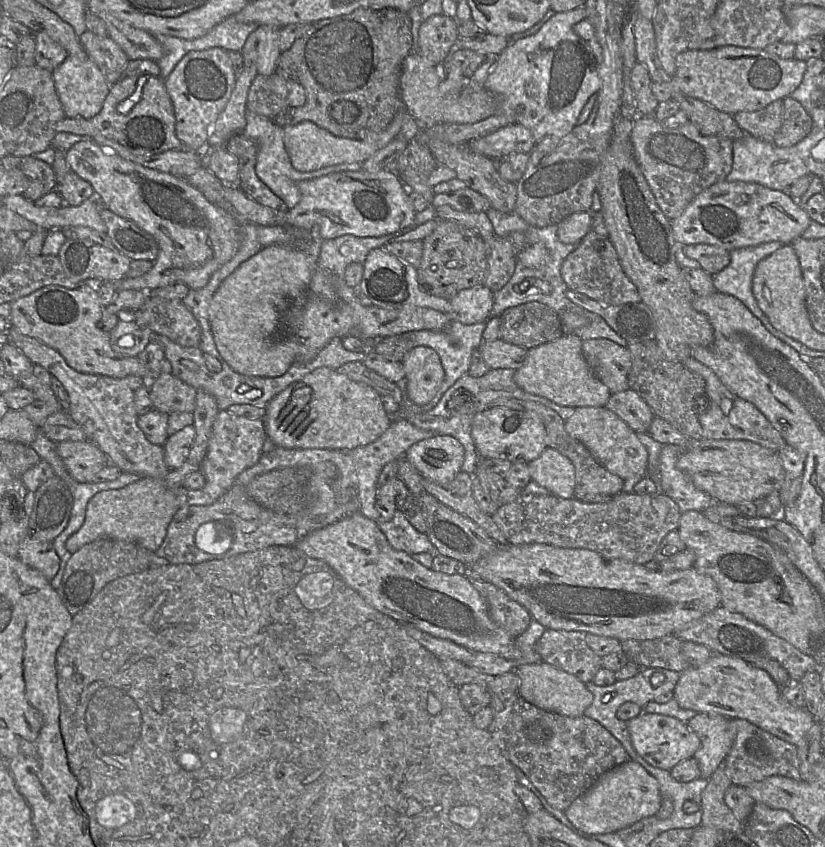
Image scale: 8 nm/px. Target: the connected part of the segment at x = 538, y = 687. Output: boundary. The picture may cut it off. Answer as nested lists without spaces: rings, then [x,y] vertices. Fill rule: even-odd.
[[[548,663],[524,664],[515,669],[520,678],[520,694],[534,706],[569,717],[584,715],[584,711],[592,704],[593,694],[585,683],[574,675],[567,673]]]

